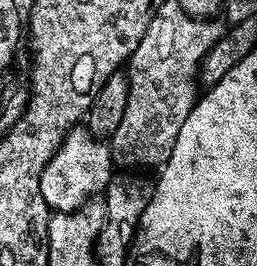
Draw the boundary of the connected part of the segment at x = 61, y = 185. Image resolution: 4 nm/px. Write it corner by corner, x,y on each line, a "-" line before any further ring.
87,128
71,129
50,159
50,163
46,163
40,173
42,199
48,204
49,210
73,213
84,202
107,190
109,181
114,177
112,169
114,170
112,151
103,140
93,137

